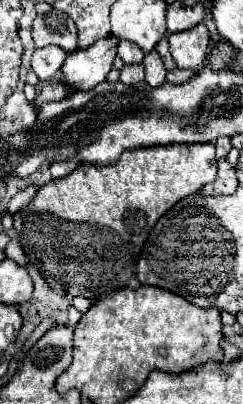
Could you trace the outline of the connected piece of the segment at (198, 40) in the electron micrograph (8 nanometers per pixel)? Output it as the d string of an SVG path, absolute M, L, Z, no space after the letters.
M204 23L188 31L168 35L170 53L178 69L200 69L208 53L208 43L210 43L210 33Z

